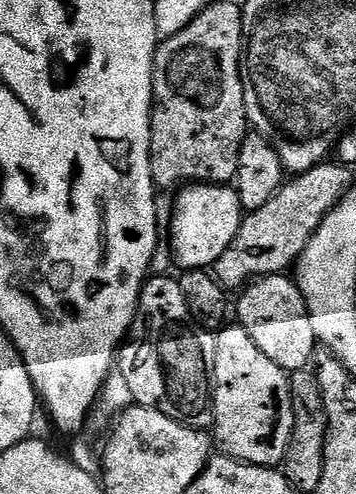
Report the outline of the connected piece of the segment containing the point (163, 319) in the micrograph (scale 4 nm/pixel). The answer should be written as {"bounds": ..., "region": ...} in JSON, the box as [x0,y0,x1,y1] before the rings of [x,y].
{"bounds":[119,276,215,428],"region":[[[153,276],[146,281],[141,288],[141,299],[137,301],[137,314],[133,318],[133,324],[129,328],[127,341],[119,350],[119,373],[123,376],[123,380],[127,380],[127,388],[131,388],[131,396],[134,403],[139,406],[150,406],[159,412],[163,412],[167,416],[171,416],[171,420],[182,422],[184,426],[192,426],[194,428],[209,428],[213,425],[213,365],[215,364],[215,337],[209,330],[197,322],[188,310],[187,301],[184,299],[183,291],[176,277],[172,276]]]}

